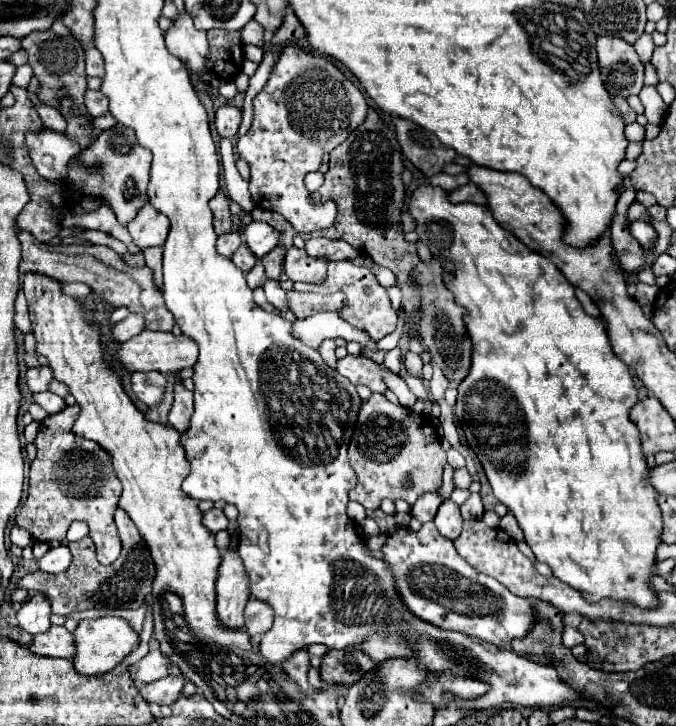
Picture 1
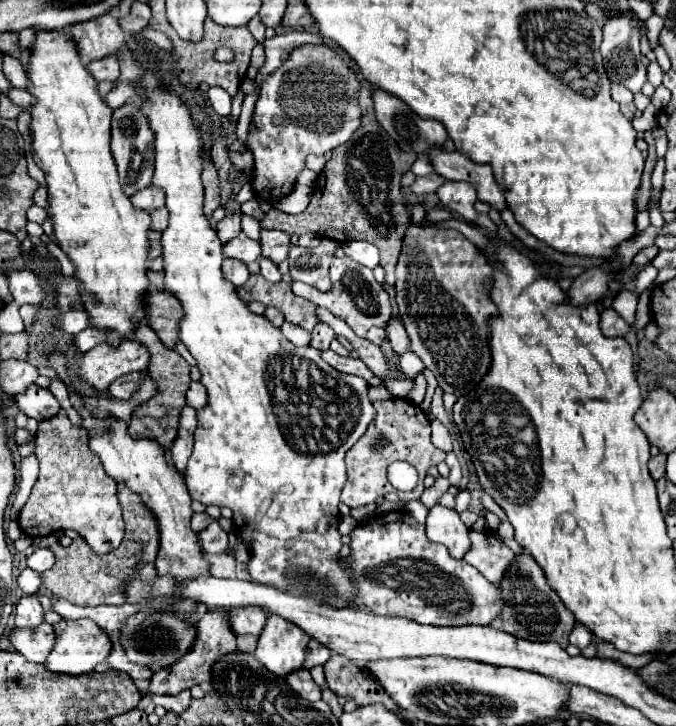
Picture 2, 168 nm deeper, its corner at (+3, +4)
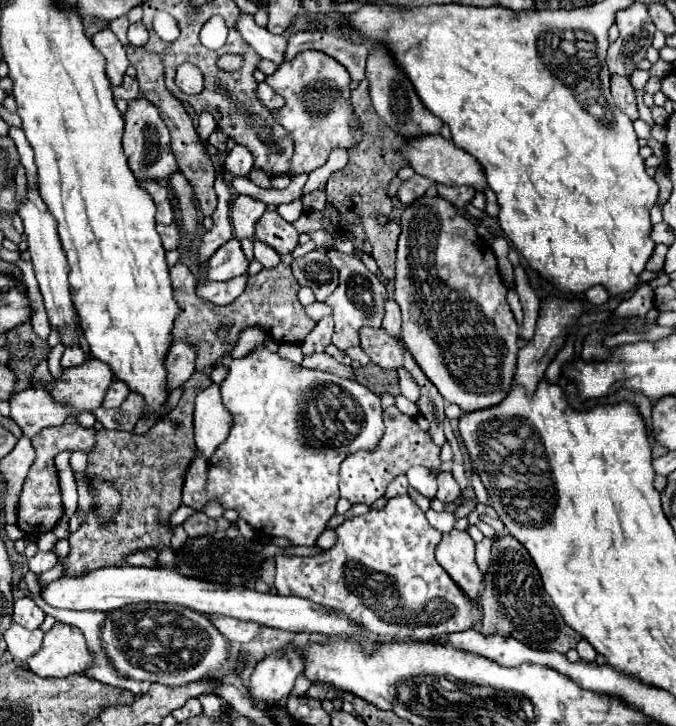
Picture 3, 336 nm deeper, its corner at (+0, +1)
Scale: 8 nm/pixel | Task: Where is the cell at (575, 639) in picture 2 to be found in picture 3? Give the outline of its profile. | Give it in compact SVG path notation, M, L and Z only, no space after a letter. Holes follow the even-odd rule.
M581 640L581 642L577 644L577 652L579 652L579 656L581 656L583 662L595 662L597 652L595 652L595 648L593 648L587 640Z

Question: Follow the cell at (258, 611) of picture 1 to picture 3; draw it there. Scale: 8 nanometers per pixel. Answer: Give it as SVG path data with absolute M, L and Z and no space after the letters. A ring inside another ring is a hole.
M211 616L211 622L227 640L239 642L239 644L253 640L261 630L261 626L255 622L243 622L243 620L235 620L227 616Z

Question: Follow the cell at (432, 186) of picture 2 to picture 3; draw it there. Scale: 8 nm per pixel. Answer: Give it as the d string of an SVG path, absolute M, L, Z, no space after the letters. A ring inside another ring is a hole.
M415 174L411 180L401 182L399 190L397 190L397 198L401 200L401 204L411 204L413 200L417 200L421 194L425 194L425 190L431 186L433 182L429 178L423 178L419 174Z

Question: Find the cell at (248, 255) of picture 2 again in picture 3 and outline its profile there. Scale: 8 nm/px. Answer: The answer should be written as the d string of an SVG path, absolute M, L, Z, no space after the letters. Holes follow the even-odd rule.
M231 238L227 244L223 244L209 260L207 264L207 280L215 282L227 282L231 278L243 276L247 272L247 258L241 250L239 240Z

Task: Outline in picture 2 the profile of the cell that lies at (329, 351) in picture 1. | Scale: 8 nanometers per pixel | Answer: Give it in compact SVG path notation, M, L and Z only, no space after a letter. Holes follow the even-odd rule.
M320 323L320 325L316 325L312 329L312 341L310 341L310 345L314 349L318 349L318 351L326 351L326 349L330 349L330 341L332 339L334 339L334 331L326 323Z

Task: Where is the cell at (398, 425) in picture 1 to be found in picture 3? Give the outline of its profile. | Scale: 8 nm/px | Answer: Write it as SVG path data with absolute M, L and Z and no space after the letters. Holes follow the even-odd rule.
M391 406L383 412L385 420L385 436L381 438L379 446L375 452L355 452L347 456L341 464L339 472L339 490L341 496L347 498L351 504L363 502L363 504L373 504L377 498L385 494L385 488L397 478L399 474L405 474L411 466L427 466L427 468L439 468L439 448L433 444L431 436L421 430L413 418L401 414L397 406Z

